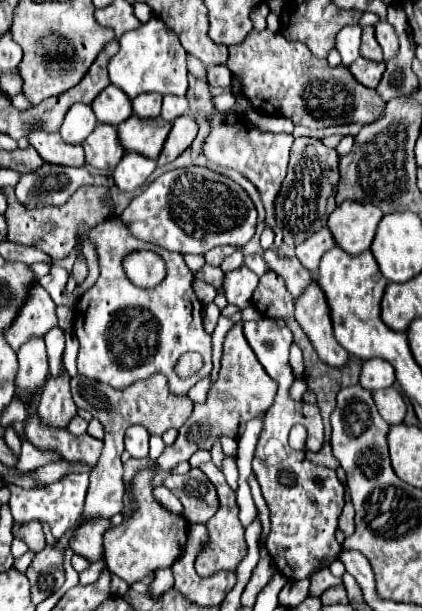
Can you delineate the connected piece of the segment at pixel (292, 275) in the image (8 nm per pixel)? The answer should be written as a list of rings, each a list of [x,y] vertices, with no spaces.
[[[267,250],[263,254],[267,266],[277,272],[283,280],[285,280],[285,286],[287,290],[291,292],[293,298],[299,298],[301,292],[315,280],[313,274],[301,266],[301,262],[297,258],[285,258],[285,256],[279,256],[277,252],[273,250]]]

